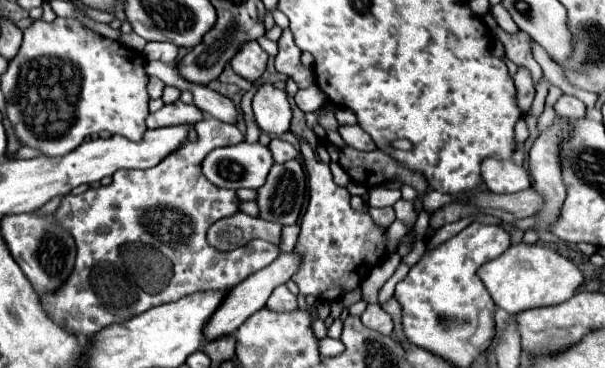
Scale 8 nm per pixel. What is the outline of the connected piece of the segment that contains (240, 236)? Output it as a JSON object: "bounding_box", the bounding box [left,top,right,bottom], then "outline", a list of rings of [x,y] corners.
{"bounding_box":[207,213,283,251],"outline":[[[235,213],[231,217],[215,221],[207,231],[207,243],[217,251],[233,251],[247,243],[247,239],[265,239],[269,243],[281,243],[283,225],[265,221],[261,217],[249,217]]]}

